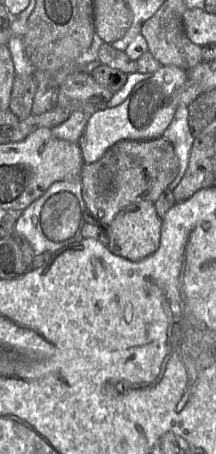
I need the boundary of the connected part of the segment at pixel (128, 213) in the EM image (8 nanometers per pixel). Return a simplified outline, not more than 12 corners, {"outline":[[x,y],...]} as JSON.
{"outline":[[137,201],[108,226],[107,247],[127,260],[159,248],[154,203]]}

